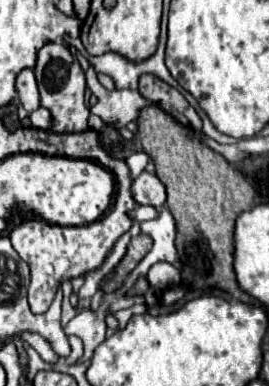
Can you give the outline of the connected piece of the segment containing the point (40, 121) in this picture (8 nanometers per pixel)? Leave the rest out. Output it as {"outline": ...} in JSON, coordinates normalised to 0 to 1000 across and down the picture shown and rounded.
{"outline":[[[138,280],[138,285],[123,285],[115,295],[108,295],[108,306],[115,306],[115,316],[123,316],[123,326],[130,332],[160,332],[160,337],[190,337],[190,326],[197,326],[197,301],[190,301],[190,290],[175,285],[175,280]]]}

